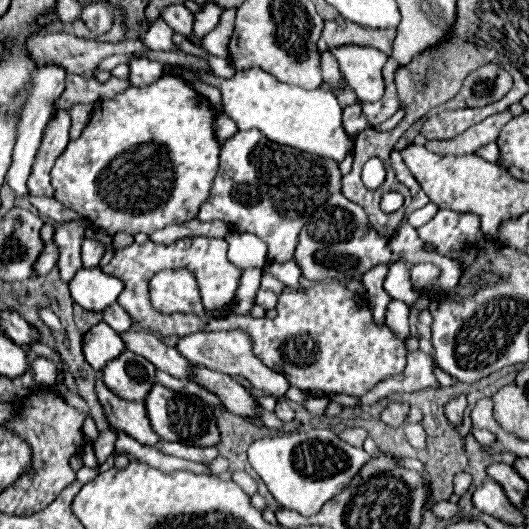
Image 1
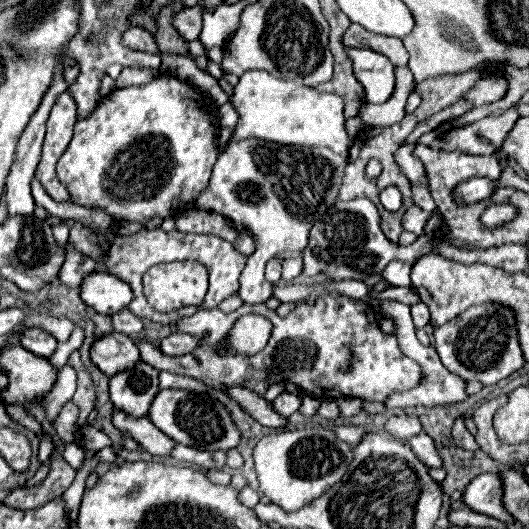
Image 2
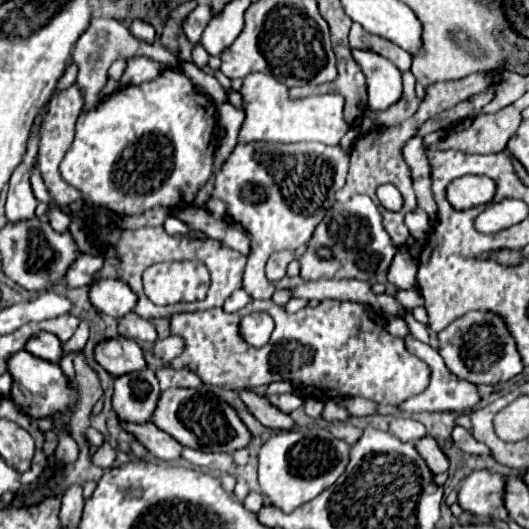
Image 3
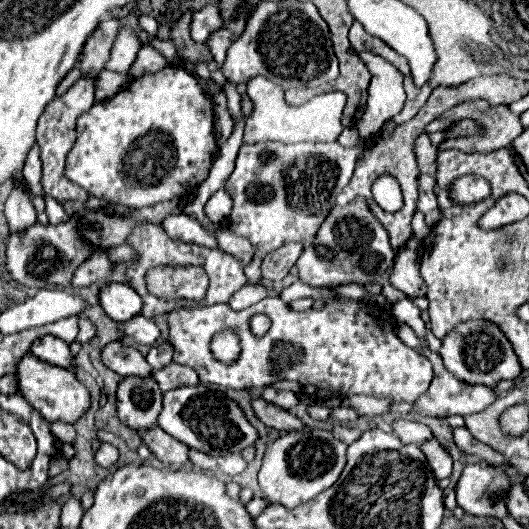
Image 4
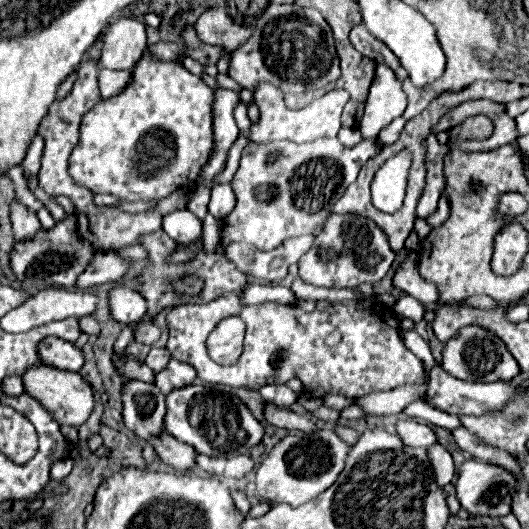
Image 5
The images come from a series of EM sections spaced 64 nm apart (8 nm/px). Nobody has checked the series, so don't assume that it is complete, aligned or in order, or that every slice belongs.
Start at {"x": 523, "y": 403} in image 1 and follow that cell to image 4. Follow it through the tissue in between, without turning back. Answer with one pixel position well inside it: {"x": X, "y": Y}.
{"x": 516, "y": 421}

